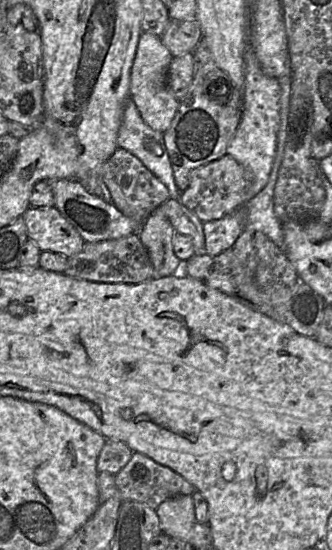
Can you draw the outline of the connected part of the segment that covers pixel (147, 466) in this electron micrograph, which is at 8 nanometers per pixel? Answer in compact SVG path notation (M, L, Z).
M138 452L132 453L128 463L114 475L114 479L122 501L137 501L155 511L165 500L177 495L192 495L195 491L193 485L181 475Z

